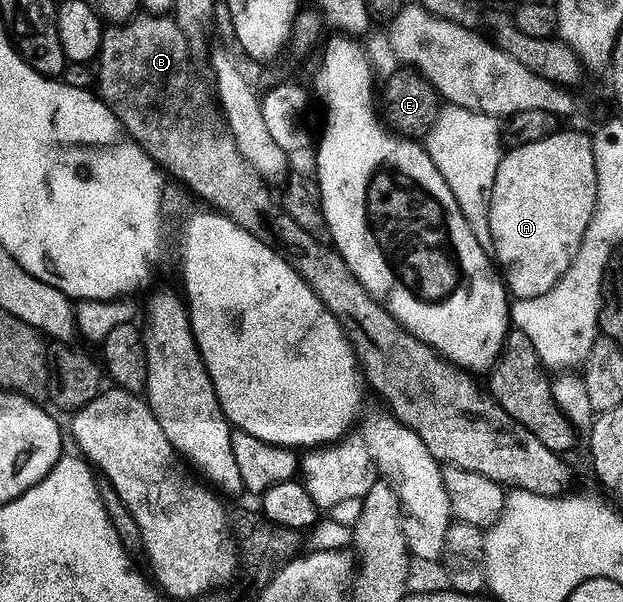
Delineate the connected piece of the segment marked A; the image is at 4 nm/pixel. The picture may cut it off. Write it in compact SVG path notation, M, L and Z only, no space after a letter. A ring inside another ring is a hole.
M563 127L558 133L537 139L537 143L508 148L499 161L489 203L489 245L492 245L494 260L512 298L547 293L553 283L572 268L571 260L573 255L577 255L577 247L581 247L581 239L585 235L585 227L589 227L597 199L597 171L591 143L592 138L588 134L586 137Z

